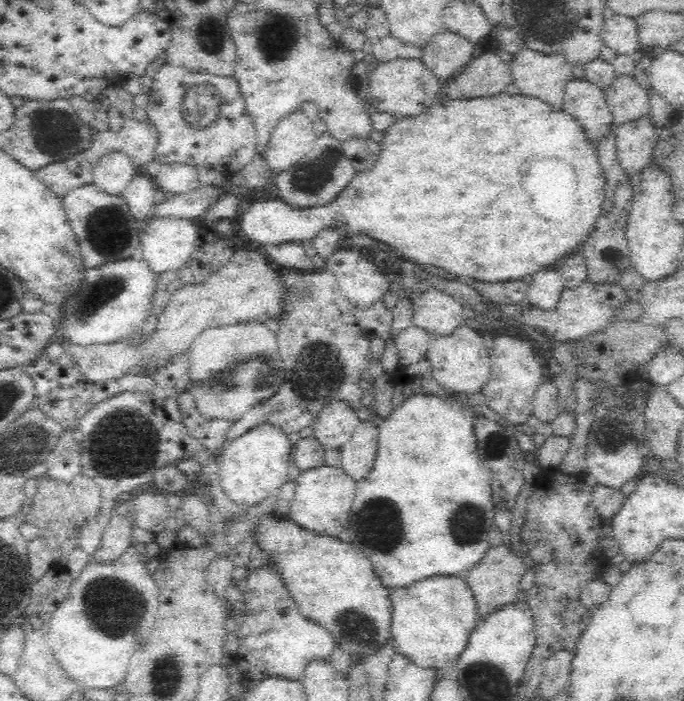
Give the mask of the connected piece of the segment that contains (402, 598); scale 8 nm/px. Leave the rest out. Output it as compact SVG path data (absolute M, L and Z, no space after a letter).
M435 576L412 588L390 590L392 597L392 637L396 651L404 653L416 666L435 670L448 666L466 650L470 632L481 621L478 602L469 584L460 578Z

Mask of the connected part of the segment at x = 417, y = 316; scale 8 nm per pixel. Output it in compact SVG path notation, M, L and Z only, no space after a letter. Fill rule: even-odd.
M437 290L409 300L412 324L432 337L447 337L465 324L466 314L458 303Z

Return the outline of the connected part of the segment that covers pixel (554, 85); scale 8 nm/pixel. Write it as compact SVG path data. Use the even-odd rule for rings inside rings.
M525 49L510 56L509 67L512 71L513 84L518 88L520 95L542 100L554 112L562 111L565 84L571 81L574 76L573 66L565 60L564 56L546 56L545 54Z

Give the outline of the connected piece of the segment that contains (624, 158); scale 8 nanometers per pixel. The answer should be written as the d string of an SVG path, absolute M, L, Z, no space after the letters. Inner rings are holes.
M648 116L634 123L626 122L625 125L613 127L613 157L626 178L636 182L656 138L656 130L651 130Z

